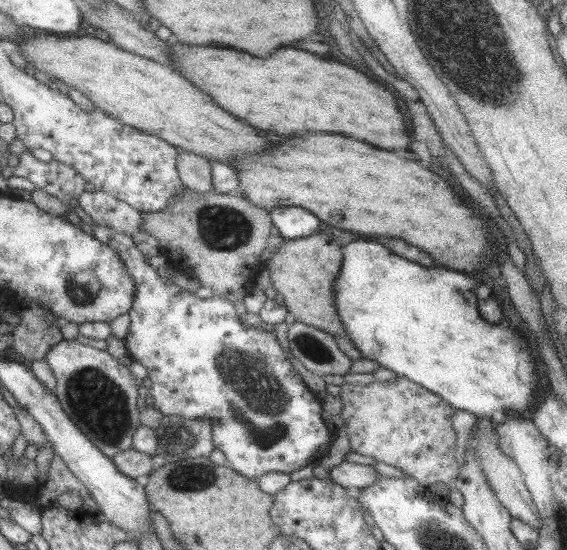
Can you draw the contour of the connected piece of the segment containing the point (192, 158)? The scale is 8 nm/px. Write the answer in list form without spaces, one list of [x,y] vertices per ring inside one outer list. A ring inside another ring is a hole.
[[[177,148],[175,166],[181,185],[194,192],[212,191],[211,162],[208,158]]]

